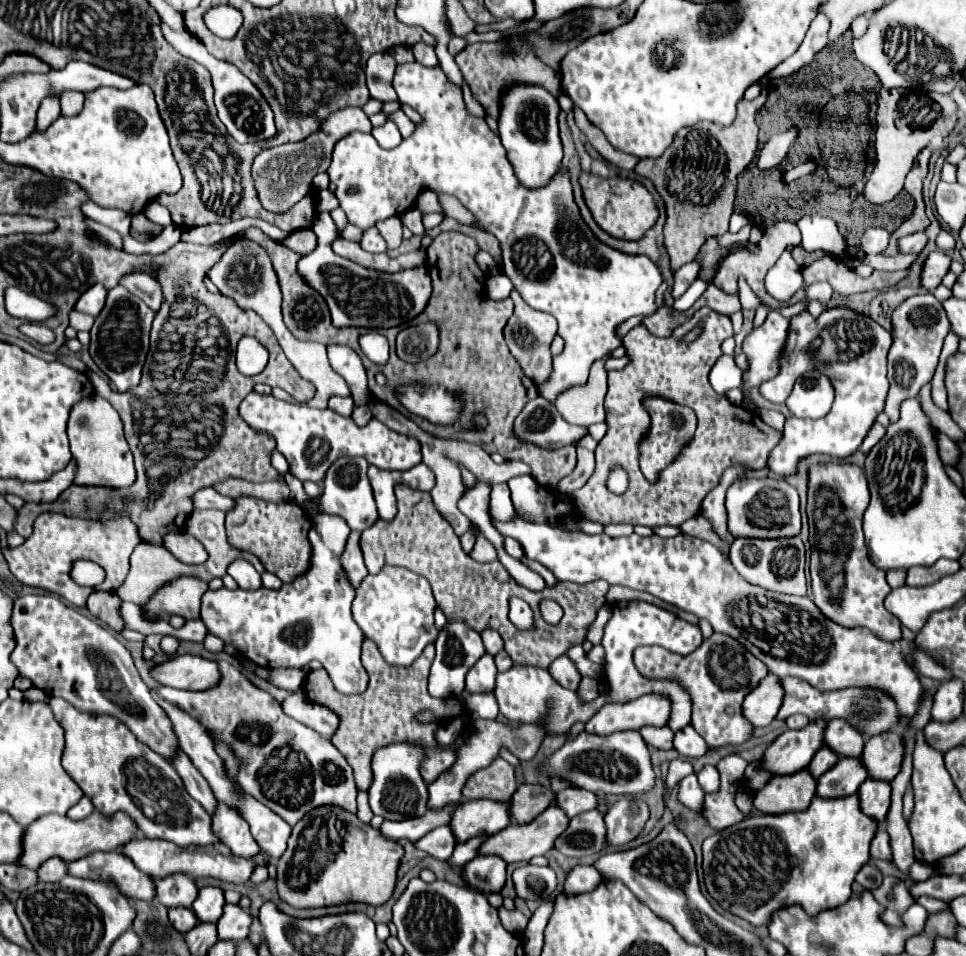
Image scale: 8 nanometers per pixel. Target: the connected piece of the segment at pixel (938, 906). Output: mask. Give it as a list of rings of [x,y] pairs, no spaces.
[[[928,896],[918,898],[918,904],[922,904],[930,914],[938,914],[938,912],[948,912],[950,910],[950,904],[948,902],[936,900],[936,898],[928,898]]]

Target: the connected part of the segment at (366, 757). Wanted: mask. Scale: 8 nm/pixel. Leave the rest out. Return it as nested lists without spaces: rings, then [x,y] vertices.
[[[364,640],[364,644],[362,644],[362,664],[364,664],[364,668],[370,676],[368,690],[364,694],[344,696],[344,694],[336,692],[336,688],[334,688],[334,684],[328,678],[328,672],[324,668],[318,668],[318,670],[308,674],[306,684],[304,684],[304,692],[306,692],[308,700],[330,708],[340,718],[340,728],[330,740],[344,754],[348,764],[352,766],[358,790],[368,790],[370,788],[370,784],[372,784],[372,768],[370,768],[372,754],[378,748],[388,746],[388,744],[418,742],[418,744],[426,746],[428,756],[422,762],[422,778],[426,782],[436,780],[444,770],[448,770],[454,764],[456,750],[462,744],[462,738],[458,738],[456,744],[450,750],[440,750],[436,740],[434,740],[434,730],[438,728],[438,722],[436,724],[418,724],[414,720],[414,714],[418,714],[420,710],[432,710],[438,720],[464,716],[464,706],[456,698],[440,700],[440,698],[432,698],[428,694],[428,672],[430,672],[432,660],[434,660],[434,644],[430,644],[422,652],[422,656],[418,660],[414,660],[408,668],[392,666],[382,658],[378,646],[372,640]]]

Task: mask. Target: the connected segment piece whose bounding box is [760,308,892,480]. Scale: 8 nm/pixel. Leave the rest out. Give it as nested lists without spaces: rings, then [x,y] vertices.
[[[826,308],[818,318],[810,312],[792,316],[784,354],[780,356],[780,372],[760,386],[766,400],[778,404],[790,396],[794,382],[804,372],[824,372],[832,380],[834,406],[822,420],[796,420],[794,426],[784,428],[782,442],[768,456],[768,476],[790,478],[798,470],[798,462],[812,454],[826,454],[832,458],[850,458],[866,438],[868,430],[884,410],[888,380],[886,354],[892,336],[870,316],[850,308]]]

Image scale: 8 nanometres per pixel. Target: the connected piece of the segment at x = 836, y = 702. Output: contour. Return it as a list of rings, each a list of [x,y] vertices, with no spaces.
[[[782,678],[780,680],[782,688],[784,688],[784,702],[782,708],[778,712],[780,720],[786,720],[792,714],[804,714],[808,716],[812,722],[814,720],[834,720],[834,718],[844,718],[848,720],[854,728],[858,728],[860,732],[864,732],[866,738],[894,730],[896,722],[898,722],[898,710],[896,704],[878,690],[838,690],[838,692],[820,692],[816,688],[812,688],[808,682],[800,680],[800,678]]]

